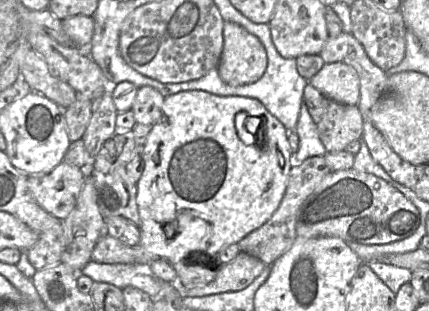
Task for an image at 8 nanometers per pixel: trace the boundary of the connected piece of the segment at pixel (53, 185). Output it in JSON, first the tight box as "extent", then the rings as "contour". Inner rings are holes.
{"extent":[28,161,85,220],"contour":[[[62,161],[47,174],[29,176],[28,187],[45,211],[63,220],[75,207],[85,178],[85,169]]]}

